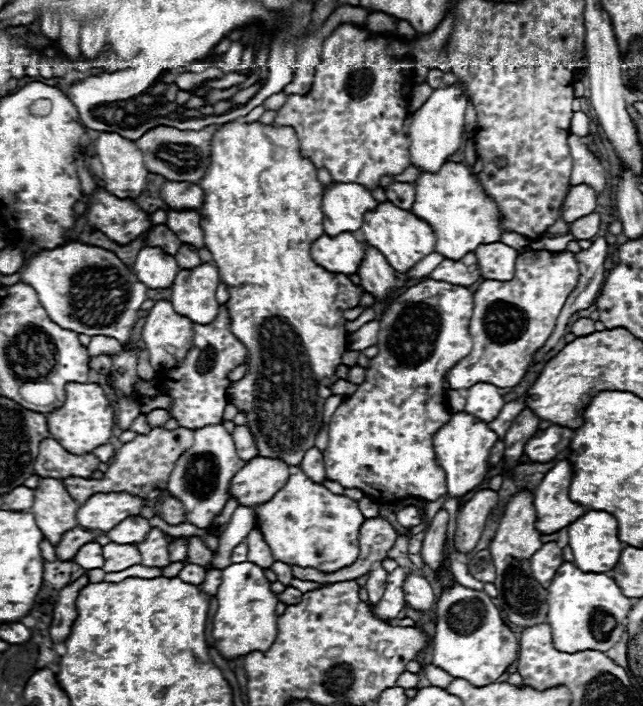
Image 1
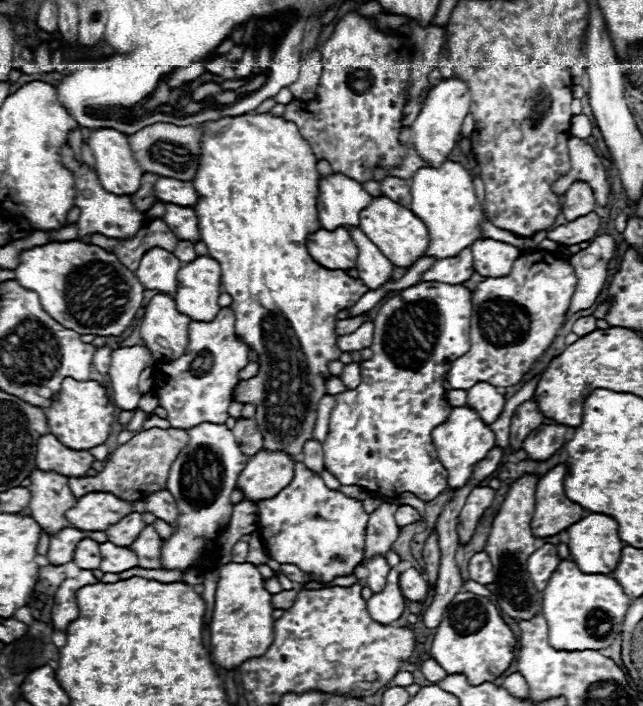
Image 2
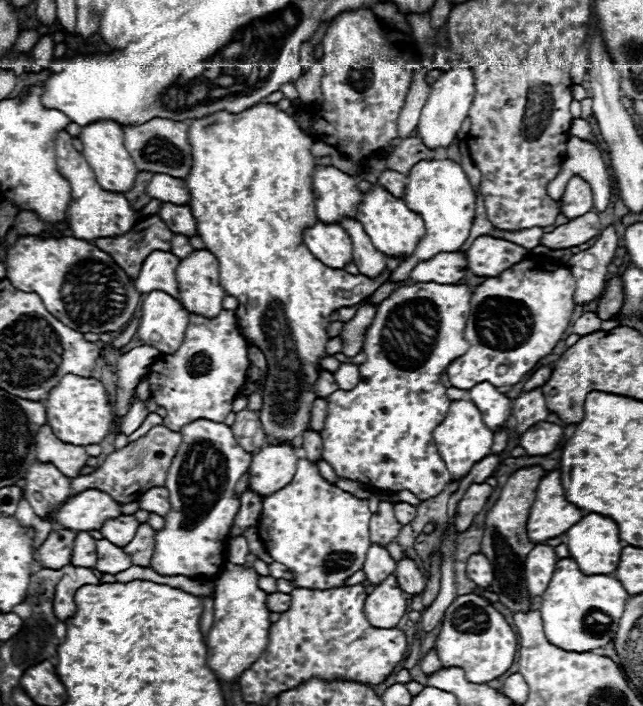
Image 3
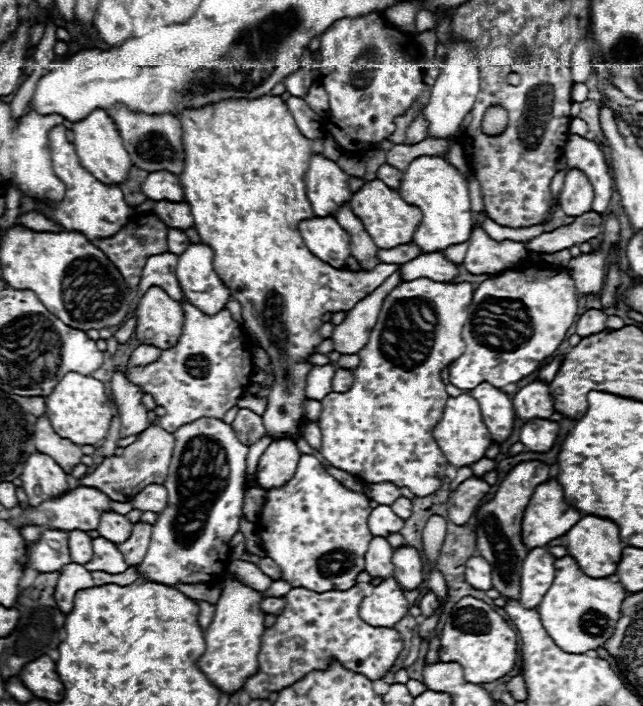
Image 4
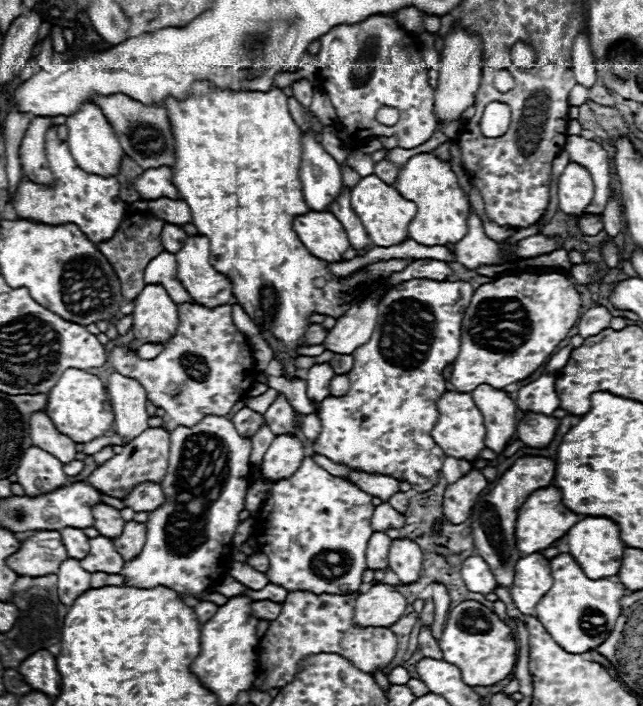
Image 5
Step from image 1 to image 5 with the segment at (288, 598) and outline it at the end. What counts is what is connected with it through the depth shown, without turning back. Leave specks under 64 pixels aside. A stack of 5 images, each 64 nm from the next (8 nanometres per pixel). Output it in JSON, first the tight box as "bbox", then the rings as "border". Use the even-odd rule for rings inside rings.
{"bbox":[252,600,282,620],"border":[[[260,600],[260,602],[252,602],[252,614],[258,618],[258,620],[276,620],[278,614],[282,610],[282,604],[276,604],[276,602],[270,602],[270,600]]]}

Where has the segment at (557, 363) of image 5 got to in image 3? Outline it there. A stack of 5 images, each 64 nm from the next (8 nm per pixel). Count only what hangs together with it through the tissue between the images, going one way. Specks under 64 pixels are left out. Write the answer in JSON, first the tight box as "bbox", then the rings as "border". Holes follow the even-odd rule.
{"bbox":[522,366,552,392],"border":[[[542,366],[542,368],[538,368],[538,370],[534,372],[534,376],[524,384],[524,390],[522,390],[522,392],[532,390],[534,386],[544,386],[544,384],[548,382],[550,374],[552,374],[552,366]]]}

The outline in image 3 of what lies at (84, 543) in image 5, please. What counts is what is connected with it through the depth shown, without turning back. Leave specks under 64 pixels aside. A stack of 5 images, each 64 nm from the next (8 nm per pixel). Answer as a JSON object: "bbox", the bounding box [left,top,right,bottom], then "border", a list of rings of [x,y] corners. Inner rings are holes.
{"bbox":[72,534,96,568],"border":[[[76,534],[74,548],[72,548],[72,564],[92,568],[96,562],[96,540],[86,534]]]}

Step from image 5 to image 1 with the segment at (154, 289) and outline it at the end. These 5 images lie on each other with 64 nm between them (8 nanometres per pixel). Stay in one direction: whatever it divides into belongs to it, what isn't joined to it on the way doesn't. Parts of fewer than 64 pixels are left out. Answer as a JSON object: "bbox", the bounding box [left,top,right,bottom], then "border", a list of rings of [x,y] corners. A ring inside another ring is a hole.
{"bbox":[142,300,192,372],"border":[[[156,300],[142,326],[142,340],[156,372],[172,368],[192,348],[192,320],[176,314],[168,300]]]}

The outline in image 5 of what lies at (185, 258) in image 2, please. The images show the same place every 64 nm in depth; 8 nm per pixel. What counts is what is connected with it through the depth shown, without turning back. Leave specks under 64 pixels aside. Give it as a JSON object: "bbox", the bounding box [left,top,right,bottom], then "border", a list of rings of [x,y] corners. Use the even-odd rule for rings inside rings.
{"bbox":[160,224,186,254],"border":[[[164,224],[162,226],[162,234],[160,234],[160,242],[162,242],[162,246],[164,246],[164,250],[166,252],[170,252],[170,254],[176,254],[180,248],[182,248],[182,242],[186,240],[186,232],[180,228],[180,226],[176,226],[176,224]]]}

